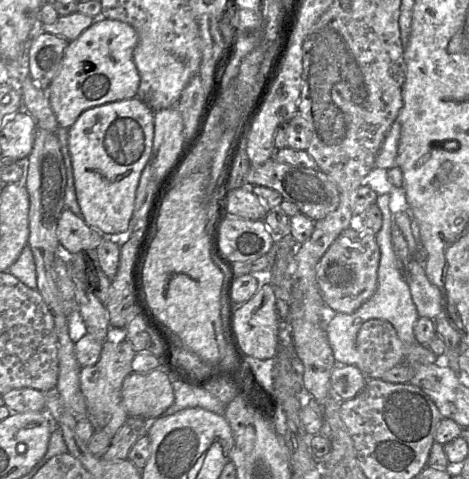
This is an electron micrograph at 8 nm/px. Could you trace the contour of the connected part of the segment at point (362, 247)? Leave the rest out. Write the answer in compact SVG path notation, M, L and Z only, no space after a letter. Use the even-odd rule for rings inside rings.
M351 227L330 245L316 269L316 281L325 304L337 313L353 313L375 293L378 283L380 248L376 234Z

